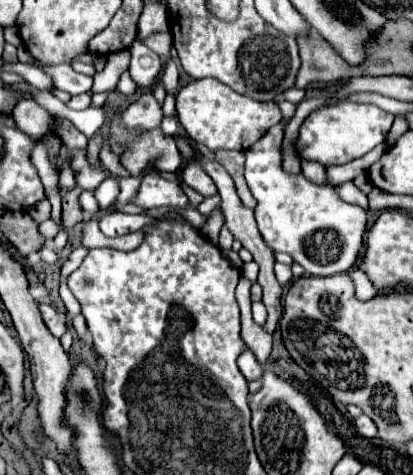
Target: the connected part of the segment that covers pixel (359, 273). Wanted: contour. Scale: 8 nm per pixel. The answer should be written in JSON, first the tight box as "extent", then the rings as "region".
{"extent":[350,269,378,301],"region":[[[354,269],[354,271],[350,273],[350,277],[352,277],[354,283],[356,283],[356,297],[358,297],[358,299],[366,301],[366,299],[372,299],[372,297],[378,295],[378,289],[372,285],[372,281],[368,279],[368,275],[364,275],[362,269]]]}

